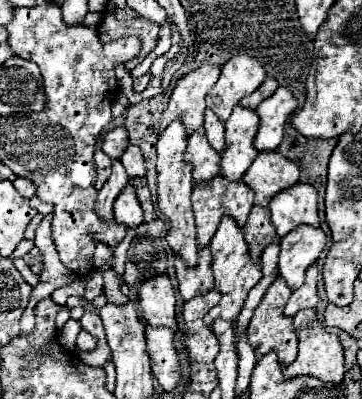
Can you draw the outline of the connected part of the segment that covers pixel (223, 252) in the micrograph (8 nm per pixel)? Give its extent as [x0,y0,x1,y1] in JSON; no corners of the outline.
[205,217,261,325]

